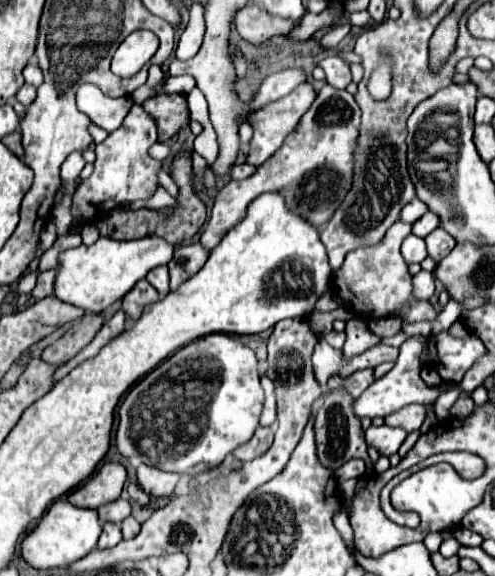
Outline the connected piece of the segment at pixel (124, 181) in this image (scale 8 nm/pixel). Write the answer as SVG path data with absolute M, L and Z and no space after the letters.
M133 104L123 124L111 132L101 144L97 144L95 154L95 170L89 178L81 182L81 186L73 194L73 222L93 222L97 218L99 206L103 204L103 214L111 212L121 204L129 204L135 200L149 200L159 188L159 172L163 164L149 156L149 148L158 140L157 127L154 119L139 106Z

